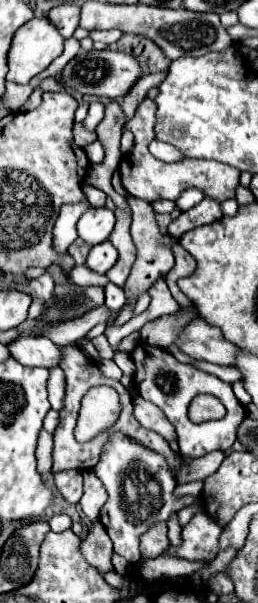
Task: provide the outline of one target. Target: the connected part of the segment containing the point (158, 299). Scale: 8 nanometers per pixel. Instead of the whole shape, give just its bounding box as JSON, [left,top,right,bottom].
[124,277,180,333]

